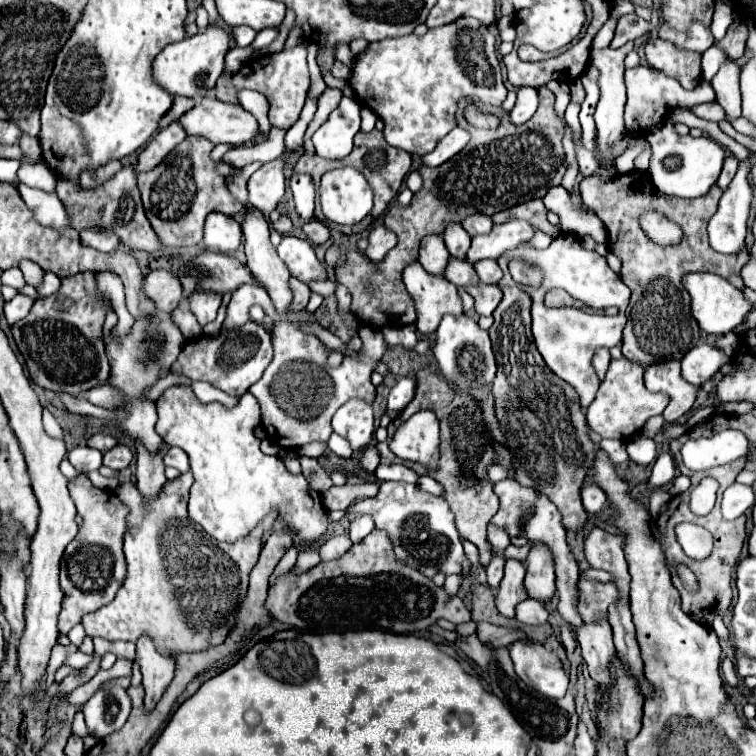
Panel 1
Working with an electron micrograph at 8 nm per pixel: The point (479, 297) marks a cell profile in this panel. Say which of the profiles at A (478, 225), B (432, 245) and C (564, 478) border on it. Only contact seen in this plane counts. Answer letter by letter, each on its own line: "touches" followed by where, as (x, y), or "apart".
A: apart
B: apart
C: touches (500, 300)

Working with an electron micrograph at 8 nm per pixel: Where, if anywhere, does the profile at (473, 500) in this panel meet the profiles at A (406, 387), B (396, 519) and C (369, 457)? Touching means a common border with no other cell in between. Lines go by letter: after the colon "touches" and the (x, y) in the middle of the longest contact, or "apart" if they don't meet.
A: touches (413, 395)
B: touches (453, 514)
C: touches (378, 453)

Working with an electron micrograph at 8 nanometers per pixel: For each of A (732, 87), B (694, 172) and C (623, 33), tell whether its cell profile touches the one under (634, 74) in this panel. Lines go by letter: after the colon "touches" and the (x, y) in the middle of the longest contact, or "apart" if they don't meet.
A: touches (713, 90)
B: touches (655, 126)
C: apart

